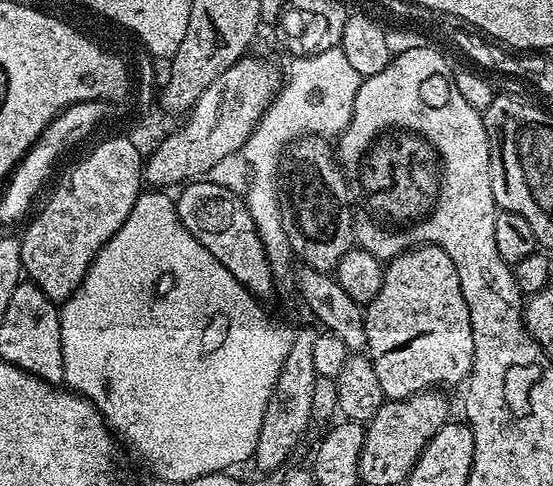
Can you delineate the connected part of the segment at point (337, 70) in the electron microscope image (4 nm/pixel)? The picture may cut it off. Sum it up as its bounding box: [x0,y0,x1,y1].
[242,46,357,269]

